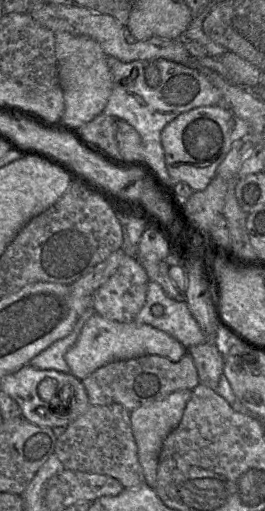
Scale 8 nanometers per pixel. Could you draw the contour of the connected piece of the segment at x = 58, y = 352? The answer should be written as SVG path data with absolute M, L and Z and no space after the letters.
M93 307L86 309L77 320L73 331L69 335L54 342L35 356L29 364L37 369L54 369L59 372L70 373L70 367L65 361L65 354L76 342L84 324L93 314L95 314Z

